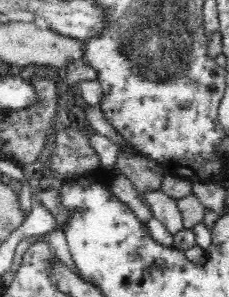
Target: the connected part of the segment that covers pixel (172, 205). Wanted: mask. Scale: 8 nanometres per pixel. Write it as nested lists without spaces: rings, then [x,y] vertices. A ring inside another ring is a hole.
[[[148,189],[142,192],[143,200],[150,206],[153,216],[173,235],[184,229],[182,213],[178,201],[166,194],[162,189]]]

